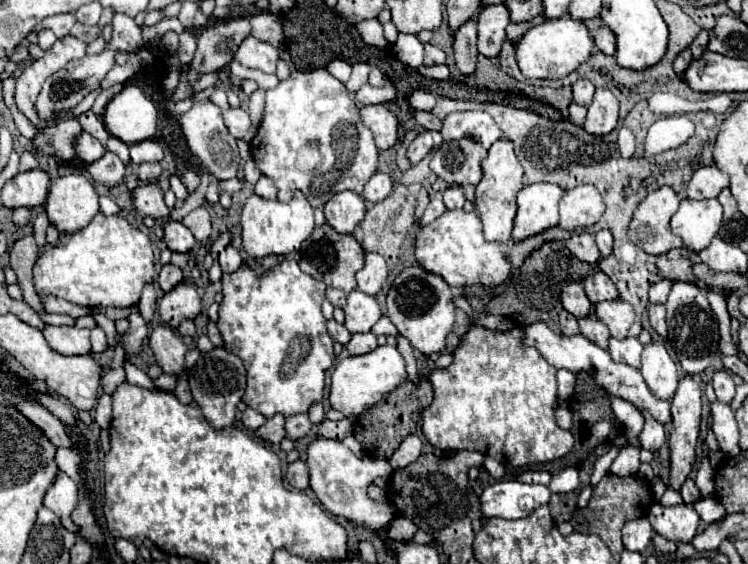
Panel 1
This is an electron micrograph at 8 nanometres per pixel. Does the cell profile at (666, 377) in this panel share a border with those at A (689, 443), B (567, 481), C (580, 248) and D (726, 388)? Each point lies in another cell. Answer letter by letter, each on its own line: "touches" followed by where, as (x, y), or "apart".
A: touches (675, 388)
B: apart
C: apart
D: apart

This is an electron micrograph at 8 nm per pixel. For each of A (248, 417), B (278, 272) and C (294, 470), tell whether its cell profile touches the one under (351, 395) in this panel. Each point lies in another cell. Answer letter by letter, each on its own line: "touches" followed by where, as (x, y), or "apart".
A: apart
B: touches (328, 376)
C: apart

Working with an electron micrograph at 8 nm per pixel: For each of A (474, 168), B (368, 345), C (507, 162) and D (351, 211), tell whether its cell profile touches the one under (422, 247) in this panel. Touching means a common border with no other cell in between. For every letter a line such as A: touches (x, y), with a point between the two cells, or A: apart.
A: apart
B: apart
C: touches (483, 232)
D: apart

